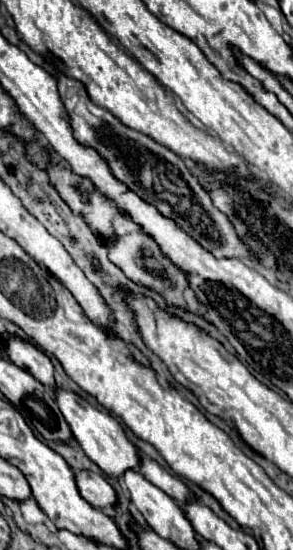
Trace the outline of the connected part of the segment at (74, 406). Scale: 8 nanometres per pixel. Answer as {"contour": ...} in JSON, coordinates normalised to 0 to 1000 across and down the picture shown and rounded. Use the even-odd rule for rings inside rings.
{"contour":[[[188,704],[188,729],[201,747],[215,751],[229,773],[242,776],[249,795],[270,802],[276,816],[297,824],[297,831],[331,842],[365,864],[379,867],[413,867],[420,856],[433,853],[468,853],[474,849],[474,827],[454,813],[454,805],[433,798],[420,776],[358,747],[338,747],[331,740],[317,740],[304,729],[290,729],[276,718],[242,715],[215,704]]]}

